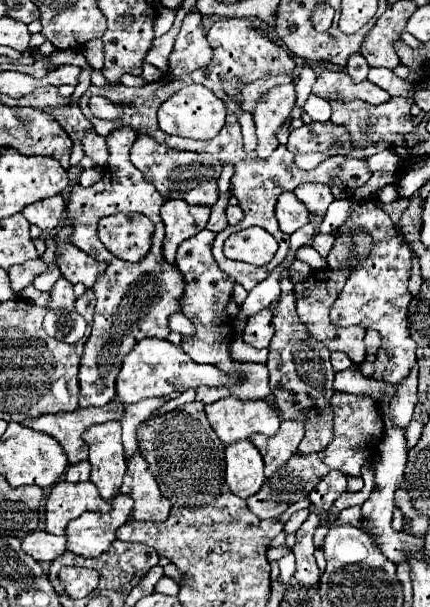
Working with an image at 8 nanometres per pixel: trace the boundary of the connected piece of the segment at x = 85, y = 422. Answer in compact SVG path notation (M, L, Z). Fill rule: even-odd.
M113 400L99 408L45 414L41 418L29 418L21 424L55 438L65 450L69 464L77 464L81 460L87 460L87 444L81 438L83 432L93 424L101 424L105 420L121 420L121 418L123 418L123 404Z

